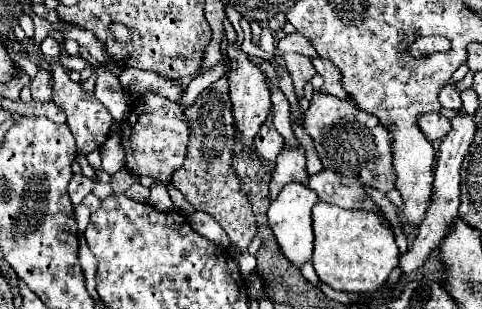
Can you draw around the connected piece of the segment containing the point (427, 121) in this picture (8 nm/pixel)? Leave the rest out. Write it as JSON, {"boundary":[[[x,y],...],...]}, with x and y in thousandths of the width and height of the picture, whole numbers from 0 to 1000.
{"boundary":[[[878,366],[873,379],[865,379],[865,405],[890,456],[919,450],[936,417],[936,398],[915,366]]]}

